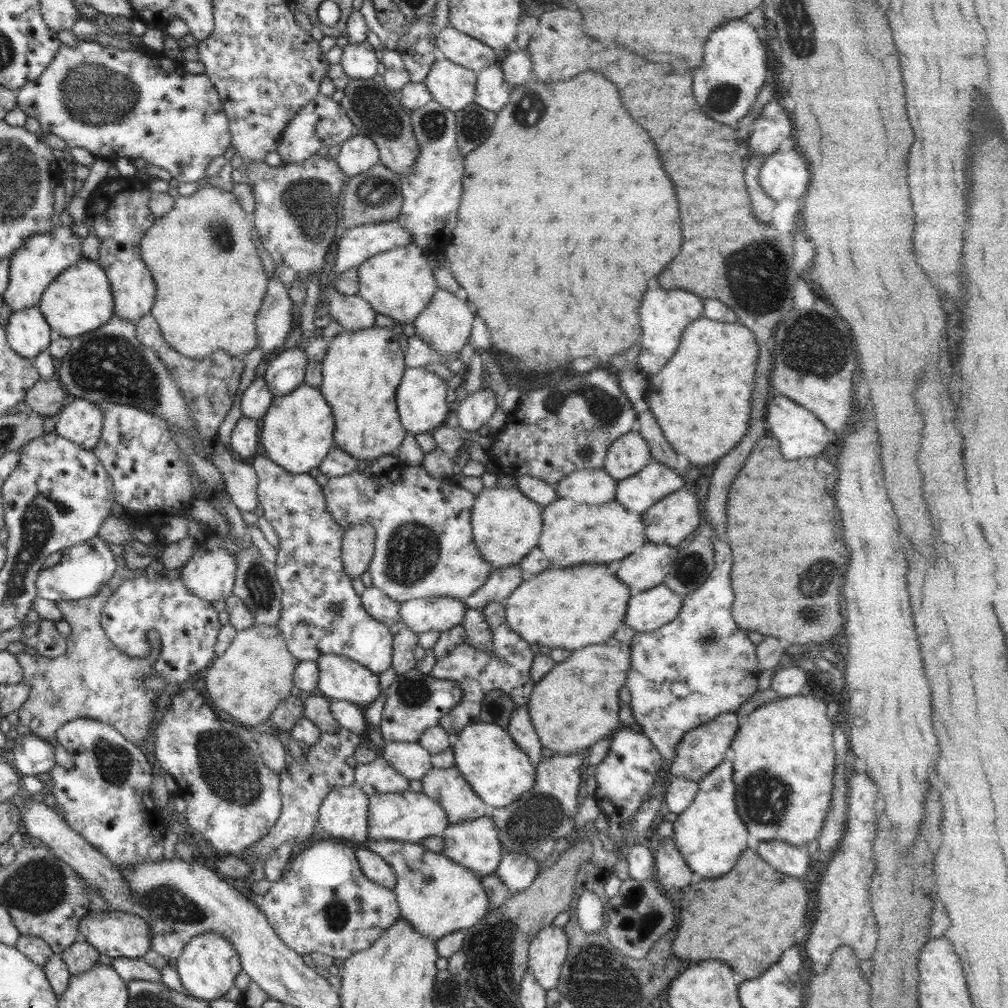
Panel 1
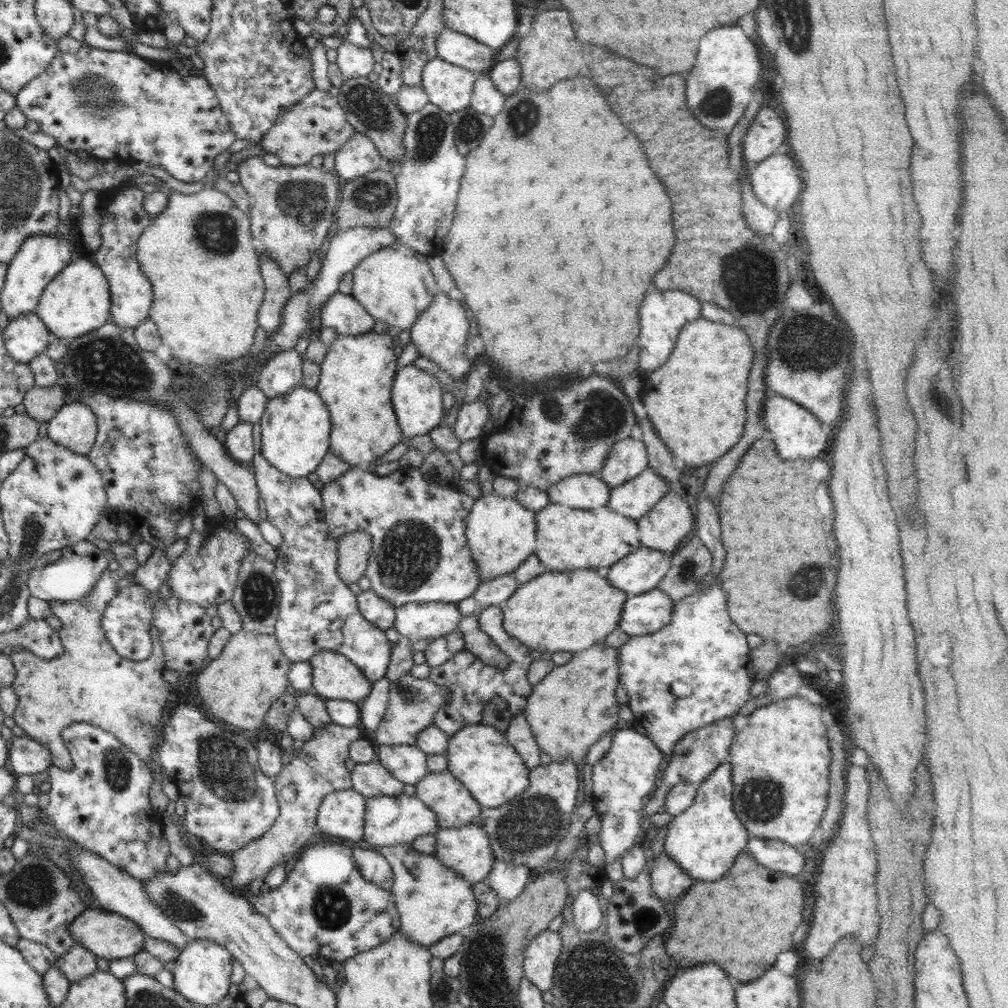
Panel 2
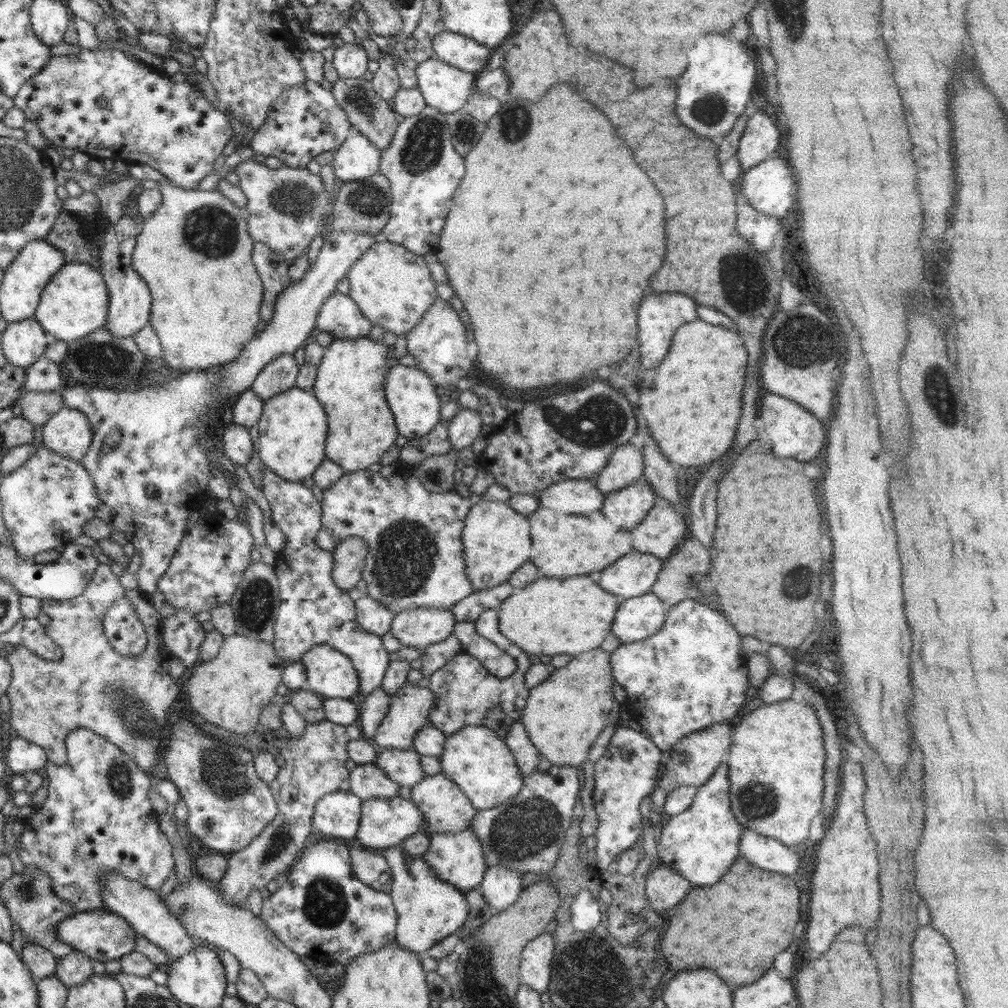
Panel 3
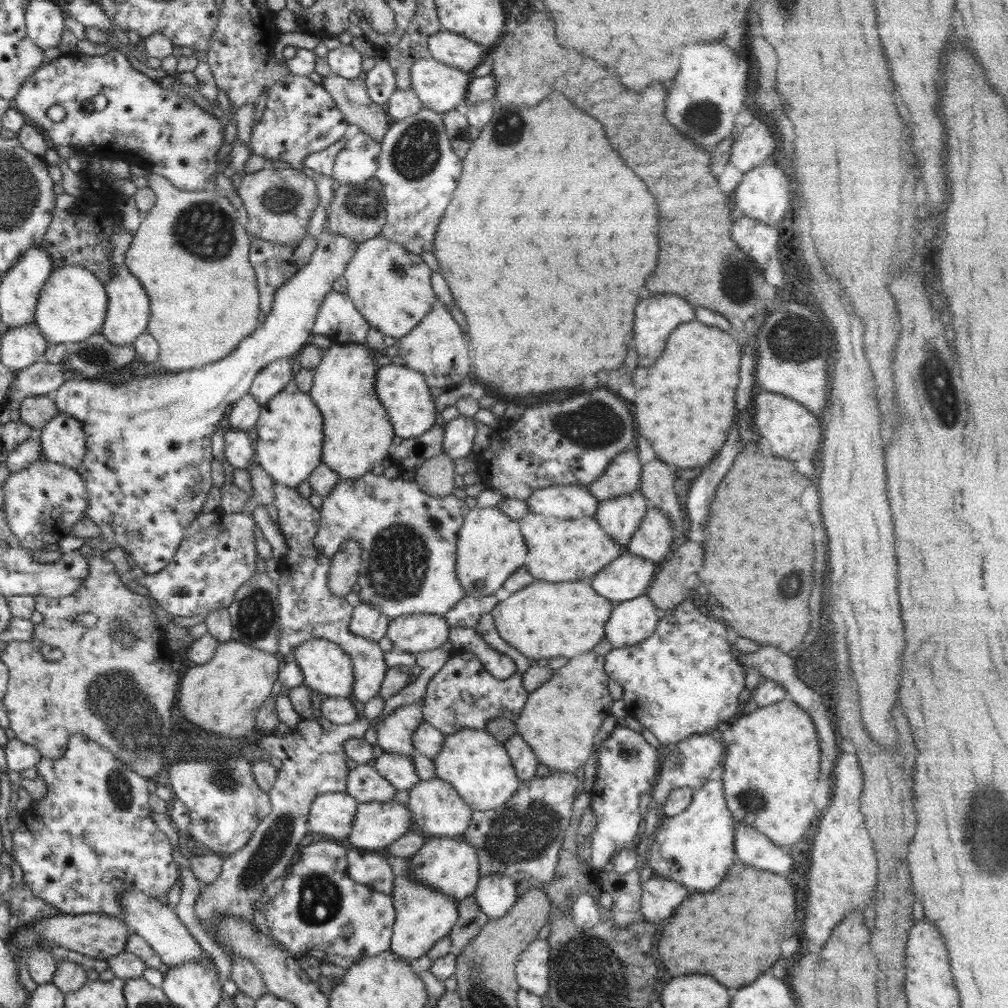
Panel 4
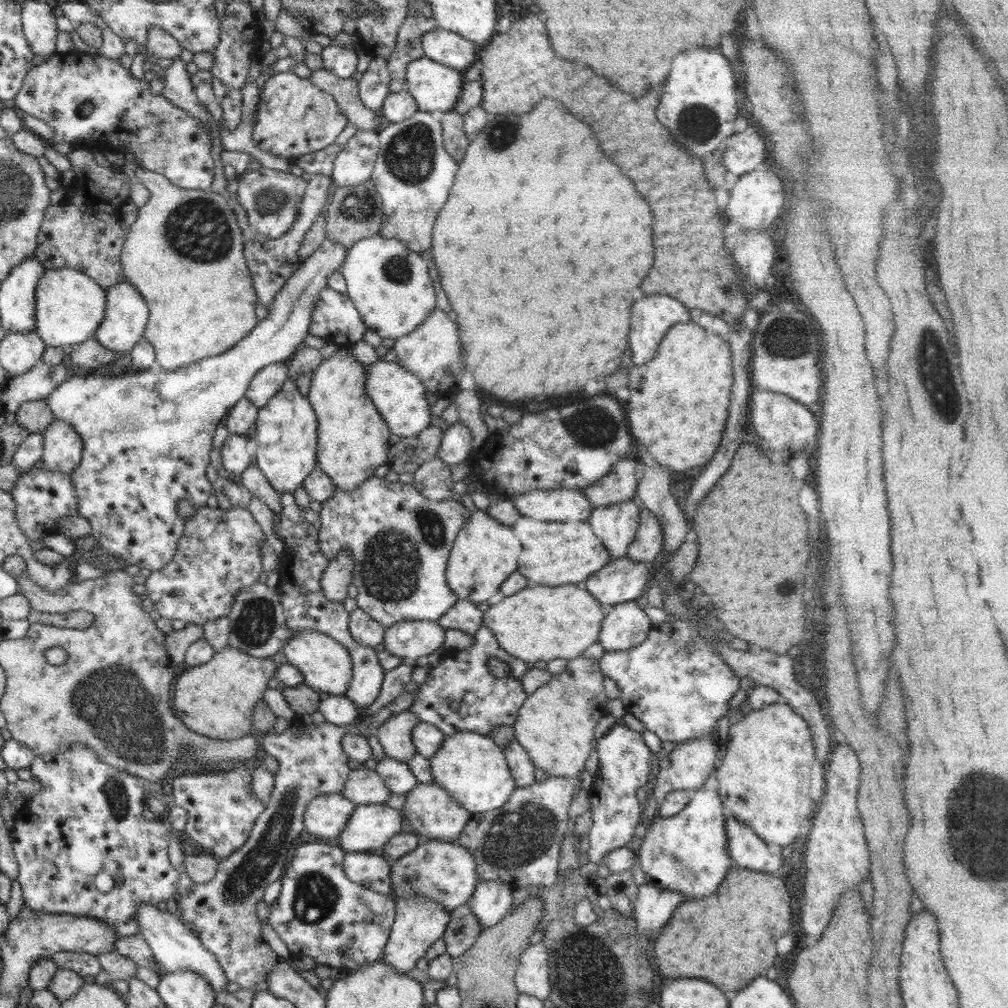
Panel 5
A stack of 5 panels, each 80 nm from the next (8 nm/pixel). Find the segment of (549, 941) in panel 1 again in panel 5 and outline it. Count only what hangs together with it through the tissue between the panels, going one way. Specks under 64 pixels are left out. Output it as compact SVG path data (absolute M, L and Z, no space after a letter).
M543 943L528 946L518 959L515 985L519 994L526 994L540 1001L548 999L550 984L548 948Z

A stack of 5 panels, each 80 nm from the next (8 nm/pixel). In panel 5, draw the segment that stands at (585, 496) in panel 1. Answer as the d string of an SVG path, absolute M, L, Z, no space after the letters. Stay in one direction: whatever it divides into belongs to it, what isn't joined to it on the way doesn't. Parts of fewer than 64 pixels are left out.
M566 488L557 490L534 490L530 493L520 494L512 497L512 504L518 509L521 516L545 522L573 522L587 521L592 515L594 507L585 497L582 491L568 490Z

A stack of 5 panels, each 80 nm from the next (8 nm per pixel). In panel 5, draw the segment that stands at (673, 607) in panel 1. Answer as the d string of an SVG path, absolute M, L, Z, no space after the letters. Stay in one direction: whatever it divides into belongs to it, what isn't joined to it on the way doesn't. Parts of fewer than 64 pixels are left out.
M636 601L617 604L603 618L598 642L605 652L628 650L644 641L653 626Z

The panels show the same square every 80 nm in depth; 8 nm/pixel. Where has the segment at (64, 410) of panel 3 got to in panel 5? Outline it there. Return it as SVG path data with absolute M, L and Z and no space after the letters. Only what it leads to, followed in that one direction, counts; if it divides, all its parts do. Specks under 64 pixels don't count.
M54 419L42 433L43 458L40 461L52 473L70 475L79 465L83 456L83 442L79 434L65 420Z

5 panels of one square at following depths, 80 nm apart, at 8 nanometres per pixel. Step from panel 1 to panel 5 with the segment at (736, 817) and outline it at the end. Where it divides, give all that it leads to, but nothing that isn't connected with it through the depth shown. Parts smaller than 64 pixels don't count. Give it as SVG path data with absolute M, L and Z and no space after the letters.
M701 787L694 790L692 798L678 814L657 816L647 826L642 844L637 845L636 861L645 874L645 880L665 890L680 892L686 898L710 896L734 865L727 847L727 814L718 791Z

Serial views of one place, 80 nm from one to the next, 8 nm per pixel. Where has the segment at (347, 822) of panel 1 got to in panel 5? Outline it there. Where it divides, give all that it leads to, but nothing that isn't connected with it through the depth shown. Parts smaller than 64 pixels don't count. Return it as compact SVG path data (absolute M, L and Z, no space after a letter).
M341 792L313 798L304 813L304 828L318 838L336 838L354 812L356 804Z

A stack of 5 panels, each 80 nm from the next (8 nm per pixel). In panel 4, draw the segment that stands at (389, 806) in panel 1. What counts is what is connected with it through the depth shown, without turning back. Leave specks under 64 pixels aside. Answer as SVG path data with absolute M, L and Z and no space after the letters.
M394 799L363 802L357 806L348 842L354 849L385 848L406 832L412 832L412 813Z

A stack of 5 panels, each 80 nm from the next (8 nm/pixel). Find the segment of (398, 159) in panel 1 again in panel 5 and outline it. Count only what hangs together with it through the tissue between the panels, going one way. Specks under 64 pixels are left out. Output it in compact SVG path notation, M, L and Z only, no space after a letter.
M326 69L311 70L309 78L320 90L325 90L334 97L338 108L349 123L358 130L376 131L380 124L380 116L362 104L358 81L353 78L340 78Z

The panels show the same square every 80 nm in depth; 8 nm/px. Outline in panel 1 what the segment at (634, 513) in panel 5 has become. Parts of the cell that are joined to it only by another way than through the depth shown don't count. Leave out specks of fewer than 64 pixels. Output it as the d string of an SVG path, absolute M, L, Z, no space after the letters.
M650 460L636 475L619 482L614 499L628 510L643 516L661 498L684 488L684 473Z

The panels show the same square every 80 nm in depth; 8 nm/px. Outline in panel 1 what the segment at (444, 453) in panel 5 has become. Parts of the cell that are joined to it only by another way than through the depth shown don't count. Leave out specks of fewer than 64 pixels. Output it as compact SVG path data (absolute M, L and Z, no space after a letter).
M480 389L457 402L453 408L458 418L459 429L465 436L486 424L496 410L496 393L490 389Z

